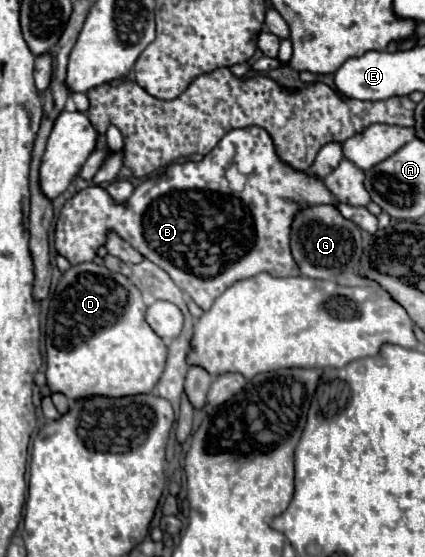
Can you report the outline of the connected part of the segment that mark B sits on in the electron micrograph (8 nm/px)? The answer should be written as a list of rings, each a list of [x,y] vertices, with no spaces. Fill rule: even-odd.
[[[244,127],[228,131],[202,161],[172,163],[164,173],[144,179],[126,203],[114,201],[100,185],[78,191],[64,203],[58,215],[54,247],[70,265],[78,265],[94,261],[98,249],[106,245],[108,235],[116,233],[164,269],[200,309],[208,311],[214,299],[240,279],[262,271],[272,277],[300,275],[290,253],[290,229],[296,213],[306,205],[334,205],[344,219],[356,223],[360,229],[368,233],[376,233],[378,229],[376,217],[366,207],[334,201],[322,179],[286,165],[278,157],[266,129]],[[232,163],[238,165],[240,173],[248,175],[244,191],[236,191],[236,197],[226,179],[226,169]]]

